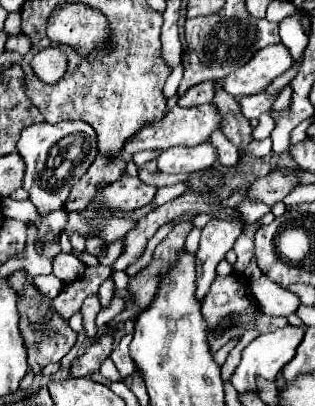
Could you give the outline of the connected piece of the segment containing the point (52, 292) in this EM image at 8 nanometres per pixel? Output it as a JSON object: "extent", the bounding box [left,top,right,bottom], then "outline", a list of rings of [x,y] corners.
{"extent":[33,274,63,298],"outline":[[[53,274],[37,276],[37,278],[33,278],[33,284],[49,298],[55,298],[61,292],[61,288],[63,288],[63,282],[57,276],[53,276]]]}

